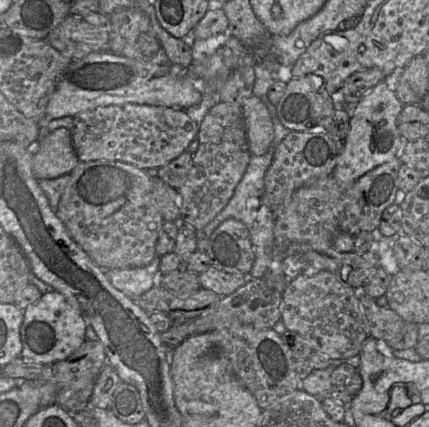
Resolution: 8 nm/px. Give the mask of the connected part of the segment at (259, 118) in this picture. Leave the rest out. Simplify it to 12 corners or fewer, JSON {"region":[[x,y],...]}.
{"region":[[252,95],[241,109],[251,155],[274,139],[266,106]]}

